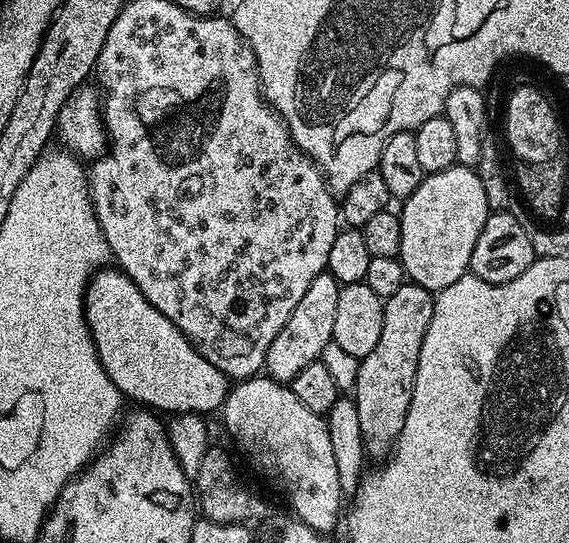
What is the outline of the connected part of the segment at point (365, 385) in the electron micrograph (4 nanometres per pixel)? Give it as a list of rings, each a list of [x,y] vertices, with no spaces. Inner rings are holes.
[[[412,281],[405,282],[397,292],[391,293],[391,297],[384,300],[383,329],[379,333],[379,342],[358,365],[355,398],[365,454],[370,460],[388,460],[407,421],[407,409],[411,409],[411,393],[415,389],[419,349],[423,349],[427,325],[431,325],[434,298],[434,292]]]

